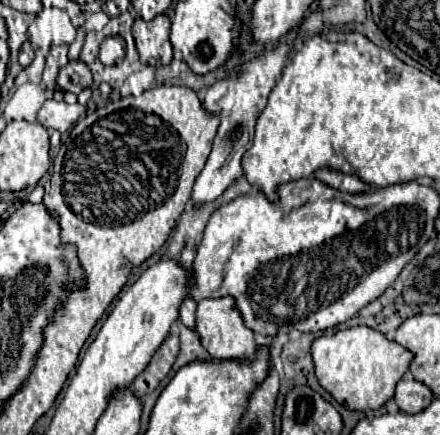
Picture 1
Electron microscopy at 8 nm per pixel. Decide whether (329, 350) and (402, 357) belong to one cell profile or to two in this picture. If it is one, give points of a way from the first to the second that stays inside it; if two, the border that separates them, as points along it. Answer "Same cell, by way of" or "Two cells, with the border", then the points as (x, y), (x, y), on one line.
Same cell, by way of (377, 354)

